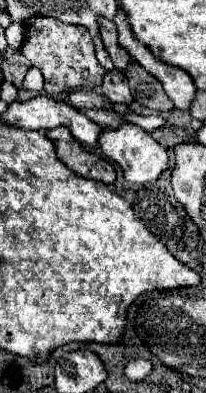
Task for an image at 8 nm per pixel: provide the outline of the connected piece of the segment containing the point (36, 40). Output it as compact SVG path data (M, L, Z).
M33 17L29 19L29 29L25 33L25 41L21 53L31 59L31 65L43 73L45 91L57 101L65 99L65 91L75 87L99 87L103 75L107 73L95 57L91 35L83 31L83 27L65 25L61 21L49 17Z

